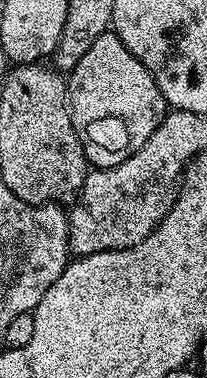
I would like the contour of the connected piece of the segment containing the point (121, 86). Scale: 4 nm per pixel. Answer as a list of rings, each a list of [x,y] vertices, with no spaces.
[[[111,29],[95,37],[91,49],[87,49],[87,53],[79,57],[73,70],[68,72],[67,82],[69,112],[75,133],[83,145],[85,158],[97,169],[114,167],[127,161],[127,157],[131,157],[131,153],[135,153],[135,149],[142,147],[147,137],[151,137],[151,133],[159,129],[167,114],[167,104],[163,93],[159,93],[159,85],[155,85],[155,77],[147,73],[143,61],[139,61],[139,57],[135,57],[135,53],[131,53],[131,49],[127,49],[127,45],[123,45],[123,41],[119,41],[119,37]]]

